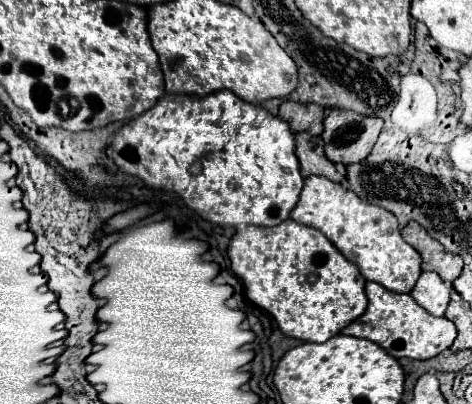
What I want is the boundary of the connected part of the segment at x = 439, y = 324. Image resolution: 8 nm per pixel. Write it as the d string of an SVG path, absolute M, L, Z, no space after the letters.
M372 281L366 283L366 295L368 295L368 309L364 311L362 317L358 317L354 323L350 323L342 331L344 335L374 341L396 359L402 359L402 357L432 359L454 343L456 339L454 323L446 317L430 315L410 295L398 295Z

